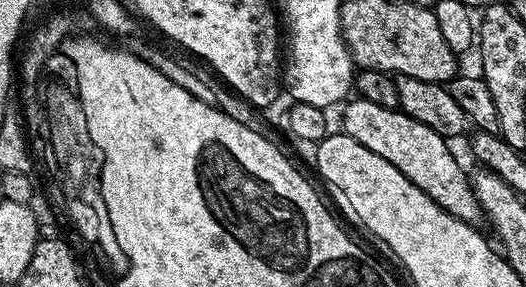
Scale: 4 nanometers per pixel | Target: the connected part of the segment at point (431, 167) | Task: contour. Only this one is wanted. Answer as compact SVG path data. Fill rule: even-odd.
M352 97L343 104L344 127L343 134L354 137L358 145L366 145L370 153L378 153L398 173L402 173L422 193L426 193L446 213L461 219L463 223L479 224L482 219L480 203L474 197L469 176L464 175L458 160L452 156L449 140L434 133L430 125L422 125L422 121L414 121L407 113L399 109L386 109L382 105L374 105L374 101L366 101Z

